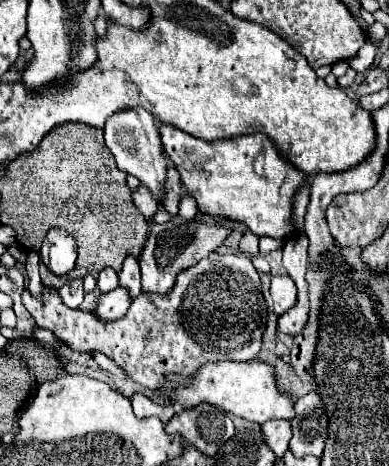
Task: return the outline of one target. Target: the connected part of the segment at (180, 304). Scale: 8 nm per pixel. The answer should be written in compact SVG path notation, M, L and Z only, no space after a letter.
M211 253L209 257L193 265L193 269L181 271L181 277L177 277L177 283L173 287L173 293L169 293L169 297L149 297L147 293L141 293L131 303L125 317L111 323L97 321L97 317L91 317L89 311L65 307L59 299L59 293L49 287L43 289L41 299L25 291L23 303L31 313L31 317L35 319L35 323L43 329L49 329L63 345L83 353L91 353L91 351L105 353L125 371L125 375L131 381L151 391L155 389L157 381L161 381L161 373L193 373L193 369L199 369L207 361L215 363L215 361L255 359L261 349L261 337L267 325L267 303L261 293L259 273L255 271L247 255Z

